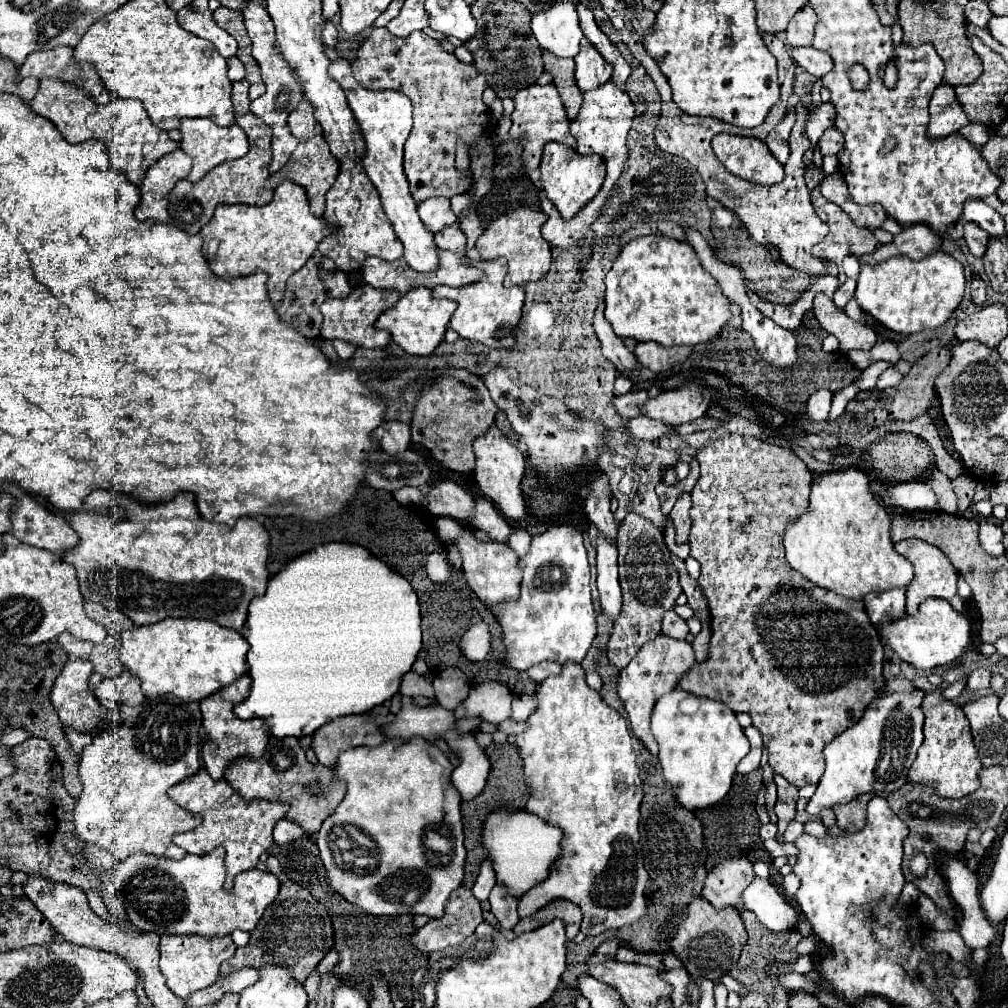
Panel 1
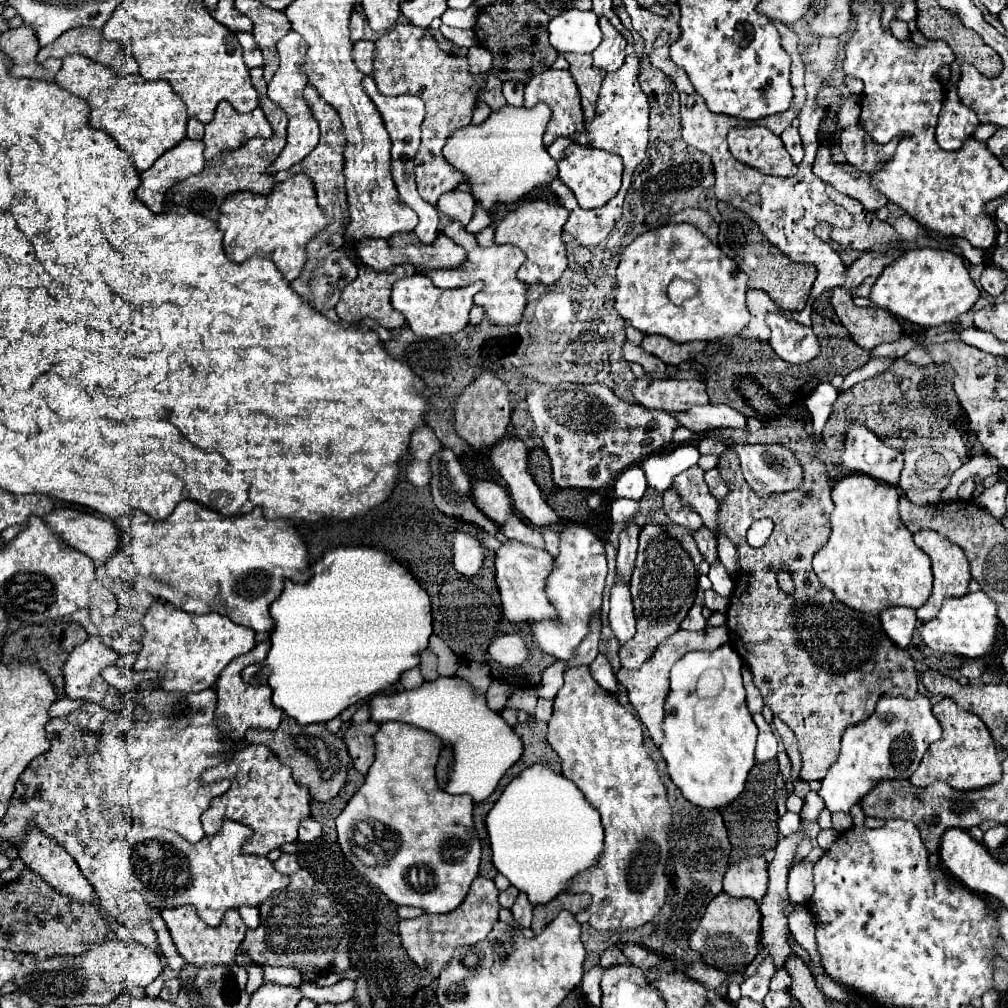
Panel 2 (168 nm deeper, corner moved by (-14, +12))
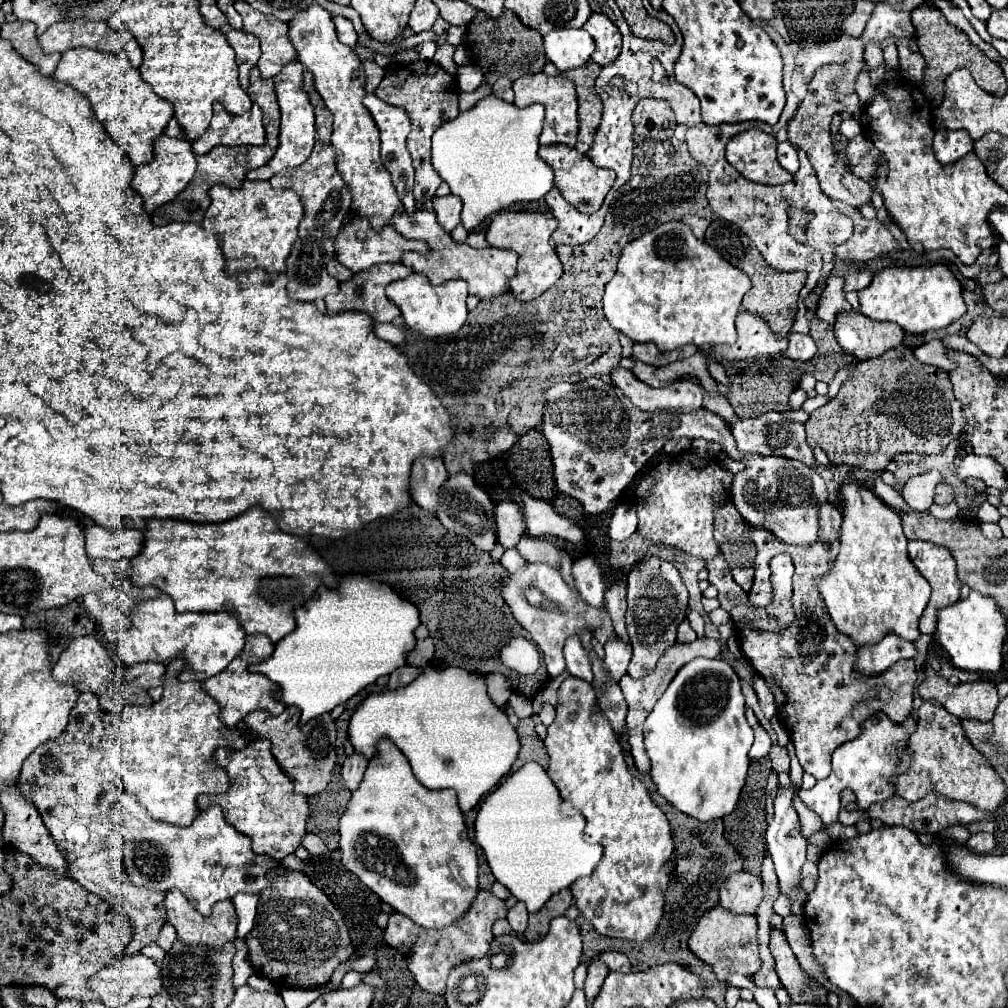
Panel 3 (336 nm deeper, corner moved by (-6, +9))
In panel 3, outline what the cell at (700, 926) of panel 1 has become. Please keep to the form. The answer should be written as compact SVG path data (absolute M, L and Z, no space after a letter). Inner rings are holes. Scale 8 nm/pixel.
M716 906L700 918L696 930L692 932L692 936L688 940L688 946L702 962L712 966L712 970L716 972L720 982L728 982L730 974L744 974L744 976L752 978L762 966L760 956L758 956L756 930L758 930L758 924L756 924L754 916L748 916L748 914L736 916L736 914Z

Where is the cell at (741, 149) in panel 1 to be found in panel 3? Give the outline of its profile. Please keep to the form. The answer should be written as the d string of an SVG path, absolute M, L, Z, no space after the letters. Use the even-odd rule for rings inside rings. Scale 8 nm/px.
M750 128L734 136L726 146L726 158L746 178L758 184L788 184L792 174L776 160L776 138Z

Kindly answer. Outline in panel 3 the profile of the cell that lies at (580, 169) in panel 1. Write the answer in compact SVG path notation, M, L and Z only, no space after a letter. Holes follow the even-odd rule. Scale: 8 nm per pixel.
M540 146L540 158L554 170L554 186L580 212L596 212L614 184L614 172L598 168L588 156L568 146Z

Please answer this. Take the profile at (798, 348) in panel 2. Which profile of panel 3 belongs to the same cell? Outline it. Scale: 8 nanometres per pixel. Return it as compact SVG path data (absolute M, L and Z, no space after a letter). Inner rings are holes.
M792 334L786 356L792 360L810 360L816 354L816 344L810 334Z

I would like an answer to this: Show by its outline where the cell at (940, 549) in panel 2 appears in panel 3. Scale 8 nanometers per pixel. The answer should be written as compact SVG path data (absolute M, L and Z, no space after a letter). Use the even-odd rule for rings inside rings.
M910 540L908 542L908 554L910 554L910 560L914 562L914 566L920 570L920 574L932 586L932 598L930 598L930 602L928 602L928 606L926 606L922 618L920 618L920 632L922 634L934 634L936 620L938 620L938 610L958 602L958 598L960 598L962 582L956 576L956 562L954 562L954 556L950 554L948 548L936 546L936 544L930 544L930 542L920 542L920 540Z

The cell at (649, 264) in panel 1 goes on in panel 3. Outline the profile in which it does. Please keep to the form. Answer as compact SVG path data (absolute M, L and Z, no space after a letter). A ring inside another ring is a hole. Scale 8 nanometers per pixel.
M666 222L624 246L618 260L618 270L606 284L602 302L604 316L612 328L626 334L634 342L652 342L660 348L660 352L668 352L682 348L684 344L694 344L698 348L734 344L734 320L740 312L742 298L750 288L750 278L742 270L726 262L712 246L698 240L692 234L690 226L686 226L684 222Z

